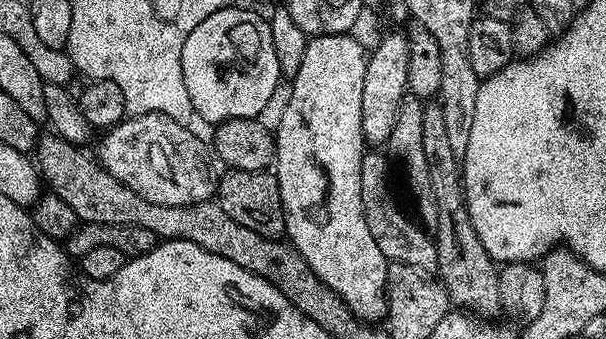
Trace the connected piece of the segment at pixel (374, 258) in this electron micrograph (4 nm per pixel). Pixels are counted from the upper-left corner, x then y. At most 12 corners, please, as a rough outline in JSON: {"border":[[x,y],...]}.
{"border":[[313,36],[274,125],[287,240],[376,323],[366,49]]}

